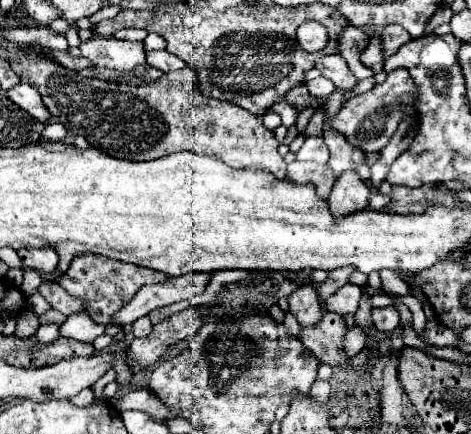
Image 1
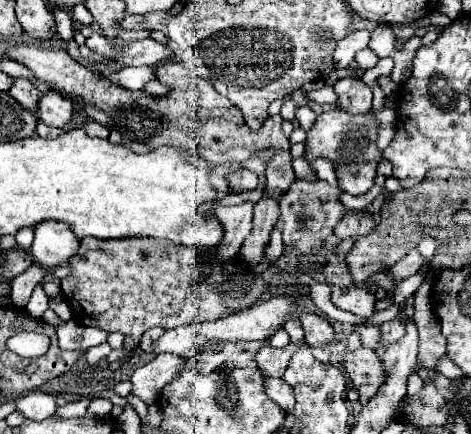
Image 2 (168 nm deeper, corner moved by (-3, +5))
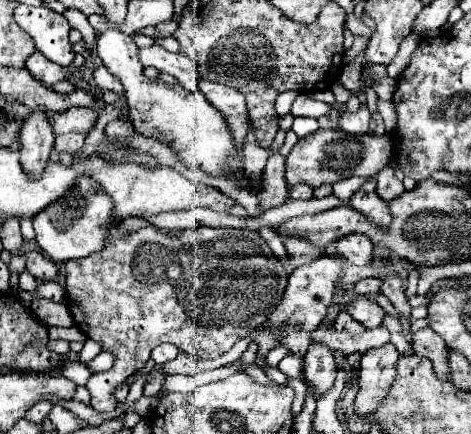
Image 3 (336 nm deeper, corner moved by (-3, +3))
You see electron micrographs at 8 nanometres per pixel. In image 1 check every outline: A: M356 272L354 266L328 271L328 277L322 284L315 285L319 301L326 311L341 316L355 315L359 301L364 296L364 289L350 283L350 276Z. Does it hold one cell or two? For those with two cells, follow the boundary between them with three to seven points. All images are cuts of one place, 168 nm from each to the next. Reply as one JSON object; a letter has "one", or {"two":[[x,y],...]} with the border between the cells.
{"A":{"two":[[349,283],[343,284],[338,288],[323,304]]}}

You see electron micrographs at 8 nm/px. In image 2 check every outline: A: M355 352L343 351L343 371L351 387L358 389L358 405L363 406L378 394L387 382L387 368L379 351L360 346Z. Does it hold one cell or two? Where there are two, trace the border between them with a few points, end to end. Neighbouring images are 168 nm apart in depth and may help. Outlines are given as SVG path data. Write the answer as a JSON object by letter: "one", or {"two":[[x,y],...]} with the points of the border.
{"A":"one"}

